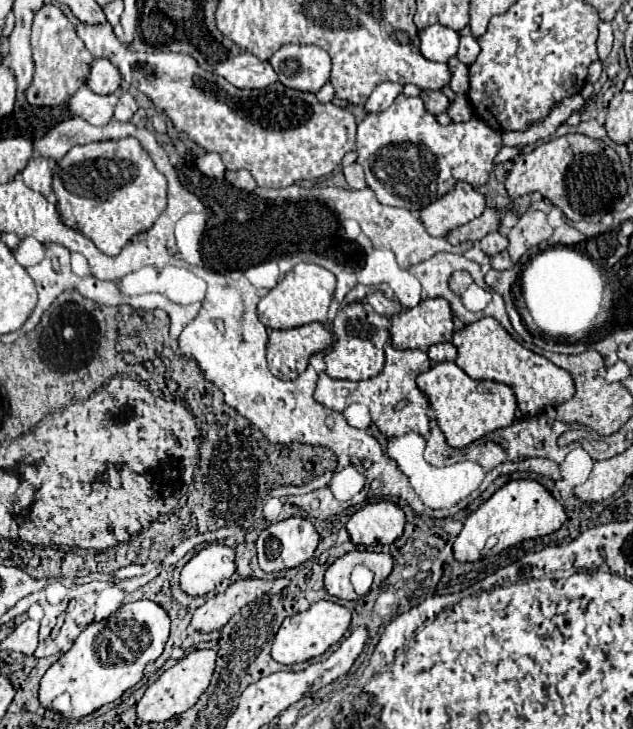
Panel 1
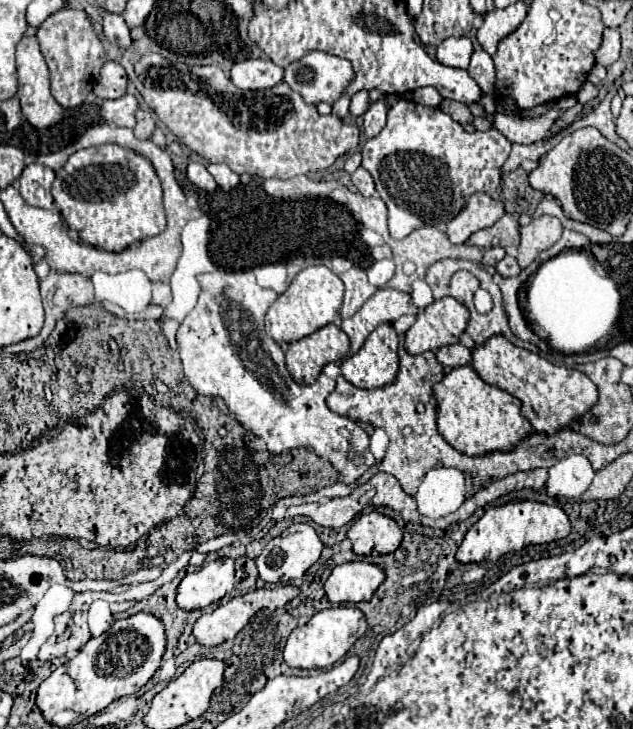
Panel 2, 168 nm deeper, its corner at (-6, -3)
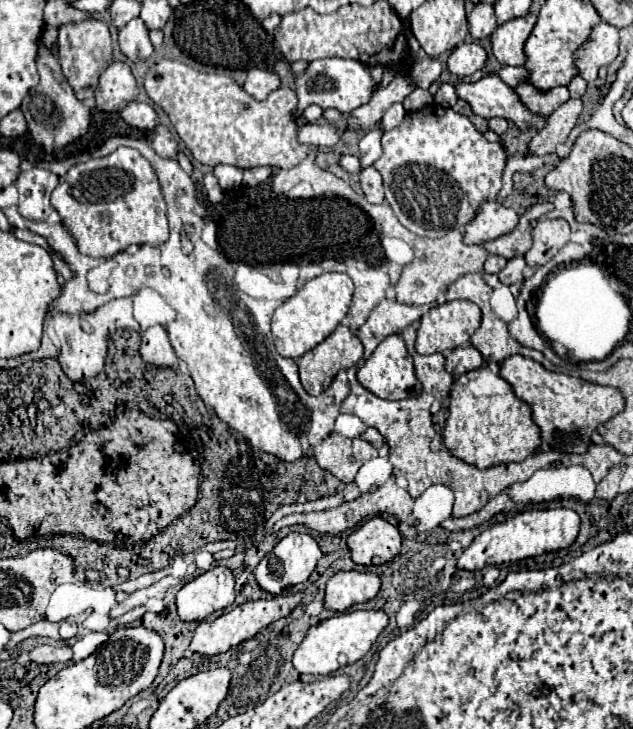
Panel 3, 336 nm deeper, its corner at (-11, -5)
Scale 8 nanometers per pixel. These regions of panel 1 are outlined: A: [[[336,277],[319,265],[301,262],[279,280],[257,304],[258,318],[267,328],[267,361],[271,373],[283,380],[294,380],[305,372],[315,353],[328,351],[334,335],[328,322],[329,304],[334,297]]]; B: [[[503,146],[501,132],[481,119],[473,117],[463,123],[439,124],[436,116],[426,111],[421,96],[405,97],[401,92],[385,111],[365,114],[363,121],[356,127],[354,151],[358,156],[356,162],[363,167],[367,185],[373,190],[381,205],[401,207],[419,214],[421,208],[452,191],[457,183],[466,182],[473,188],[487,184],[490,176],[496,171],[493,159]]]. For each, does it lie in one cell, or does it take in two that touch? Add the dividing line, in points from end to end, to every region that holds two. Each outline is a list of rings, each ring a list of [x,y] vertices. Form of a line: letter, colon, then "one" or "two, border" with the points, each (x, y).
A: two, border (328, 324), (315, 321), (292, 328), (271, 329), (269, 331)
B: one

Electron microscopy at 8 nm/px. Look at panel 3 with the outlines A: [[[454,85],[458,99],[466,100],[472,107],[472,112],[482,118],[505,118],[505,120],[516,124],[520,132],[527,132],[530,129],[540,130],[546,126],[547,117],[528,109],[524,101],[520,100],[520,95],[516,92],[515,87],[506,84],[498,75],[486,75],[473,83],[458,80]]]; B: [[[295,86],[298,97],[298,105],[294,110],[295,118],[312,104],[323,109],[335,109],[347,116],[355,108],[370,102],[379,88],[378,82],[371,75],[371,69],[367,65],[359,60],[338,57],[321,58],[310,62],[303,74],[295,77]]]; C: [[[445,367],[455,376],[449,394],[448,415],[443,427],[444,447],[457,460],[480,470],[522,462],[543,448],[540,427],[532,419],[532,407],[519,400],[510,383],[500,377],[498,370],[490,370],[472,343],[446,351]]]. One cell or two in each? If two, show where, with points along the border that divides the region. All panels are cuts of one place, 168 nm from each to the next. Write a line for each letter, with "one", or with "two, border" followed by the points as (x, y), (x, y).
A: one
B: one
C: two, border (486, 365), (466, 371), (456, 378)

